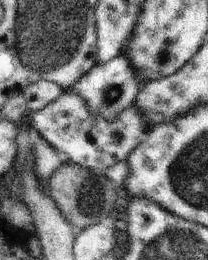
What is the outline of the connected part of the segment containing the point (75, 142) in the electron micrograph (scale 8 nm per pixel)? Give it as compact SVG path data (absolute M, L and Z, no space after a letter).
M71 91L61 93L41 110L32 113L32 119L34 135L43 137L51 146L70 156L73 163L93 170L97 175L103 175L110 166L127 160L141 142L147 124L140 118L140 112L134 104L124 110L115 122L108 123L90 113L81 96Z

